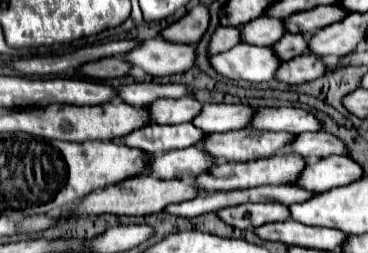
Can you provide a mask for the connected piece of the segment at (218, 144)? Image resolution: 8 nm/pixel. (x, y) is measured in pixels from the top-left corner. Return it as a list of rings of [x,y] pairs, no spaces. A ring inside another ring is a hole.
[[[239,129],[227,133],[207,135],[201,143],[209,155],[217,161],[255,161],[263,157],[271,157],[291,145],[295,135],[287,135],[285,131],[255,131],[255,129]]]

